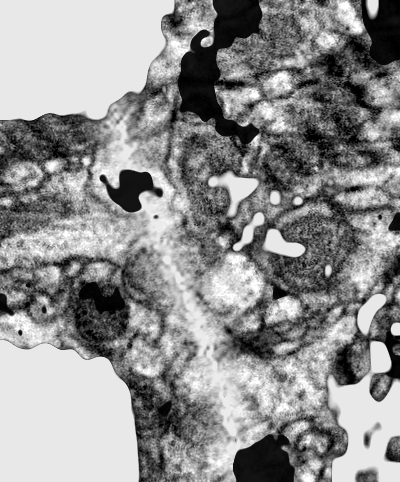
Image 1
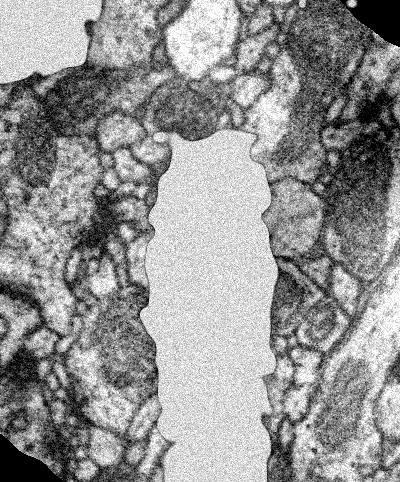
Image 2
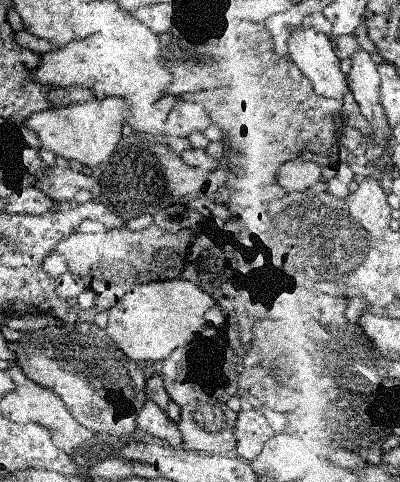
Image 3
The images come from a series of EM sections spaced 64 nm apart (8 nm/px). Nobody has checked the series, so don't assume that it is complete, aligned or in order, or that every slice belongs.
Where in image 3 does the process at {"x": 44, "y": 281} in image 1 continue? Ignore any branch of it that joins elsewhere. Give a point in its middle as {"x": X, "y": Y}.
{"x": 31, "y": 200}

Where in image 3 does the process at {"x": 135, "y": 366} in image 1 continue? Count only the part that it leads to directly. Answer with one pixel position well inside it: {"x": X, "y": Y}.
{"x": 186, "y": 117}

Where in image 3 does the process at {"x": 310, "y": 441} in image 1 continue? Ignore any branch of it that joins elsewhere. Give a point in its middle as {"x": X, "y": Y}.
{"x": 345, "y": 45}

